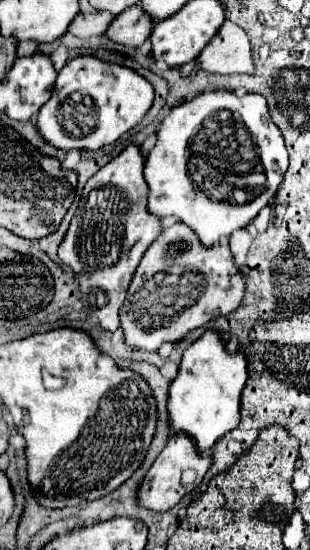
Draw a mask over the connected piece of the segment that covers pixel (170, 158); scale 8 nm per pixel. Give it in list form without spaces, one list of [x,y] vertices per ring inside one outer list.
[[[204,91],[190,101],[172,107],[166,121],[158,129],[158,141],[146,157],[144,177],[150,185],[148,211],[162,217],[178,217],[182,223],[192,227],[204,247],[230,237],[232,231],[246,227],[262,207],[270,203],[282,175],[288,167],[288,153],[284,137],[270,119],[266,99],[262,95],[246,93],[242,97],[230,91]]]

